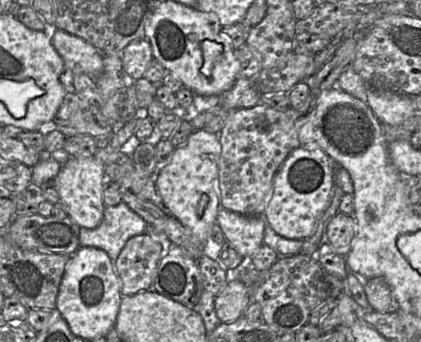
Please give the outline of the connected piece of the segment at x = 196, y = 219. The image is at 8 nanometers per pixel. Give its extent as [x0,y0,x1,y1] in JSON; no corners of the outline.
[156,130,221,262]

